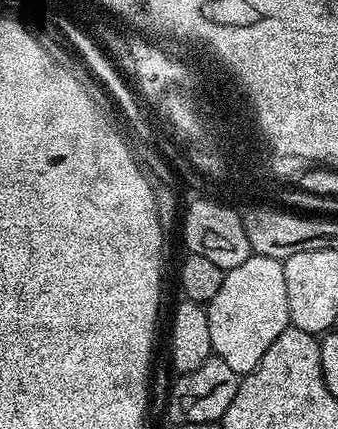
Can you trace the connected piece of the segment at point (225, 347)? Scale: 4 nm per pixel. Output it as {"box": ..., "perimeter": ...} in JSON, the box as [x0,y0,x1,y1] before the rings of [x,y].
{"box":[206,254,290,374],"perimeter":[[[253,254],[250,258],[246,258],[246,262],[242,262],[242,266],[227,269],[222,286],[218,288],[218,294],[208,301],[206,311],[210,322],[210,342],[213,353],[218,358],[222,358],[222,362],[226,362],[230,370],[241,374],[254,371],[258,362],[262,362],[262,354],[270,350],[274,338],[278,338],[278,334],[282,334],[290,326],[283,263],[274,258]]]}

